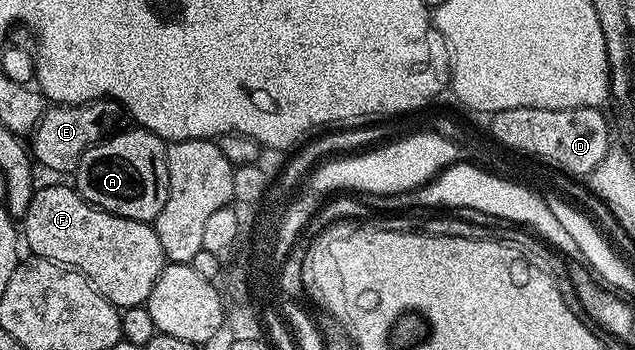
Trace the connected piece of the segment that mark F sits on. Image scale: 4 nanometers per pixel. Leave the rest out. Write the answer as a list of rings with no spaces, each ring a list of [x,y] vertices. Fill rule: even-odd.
[[[39,186],[32,197],[32,205],[28,205],[21,220],[20,231],[24,236],[25,246],[27,243],[37,258],[79,271],[113,307],[119,309],[143,306],[152,293],[152,285],[156,285],[156,277],[160,277],[162,268],[168,262],[166,254],[160,249],[160,237],[156,237],[151,224],[113,215],[111,211],[103,211],[101,207],[87,203],[73,186]]]

